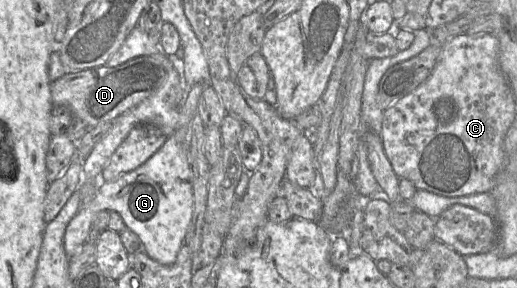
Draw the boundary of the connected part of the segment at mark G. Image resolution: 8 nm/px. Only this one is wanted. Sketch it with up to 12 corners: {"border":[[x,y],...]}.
{"border":[[205,84],[186,85],[178,128],[146,163],[106,182],[69,222],[70,258],[116,211],[163,265],[193,216],[189,137]]}

